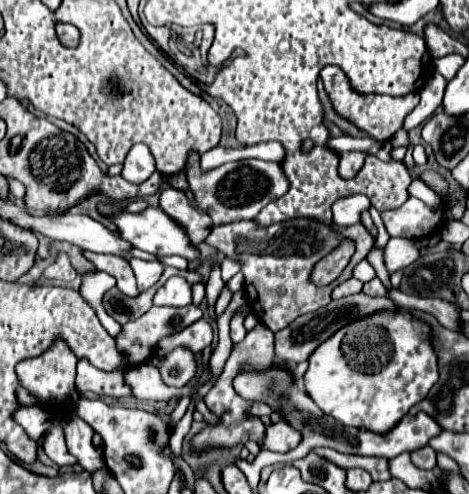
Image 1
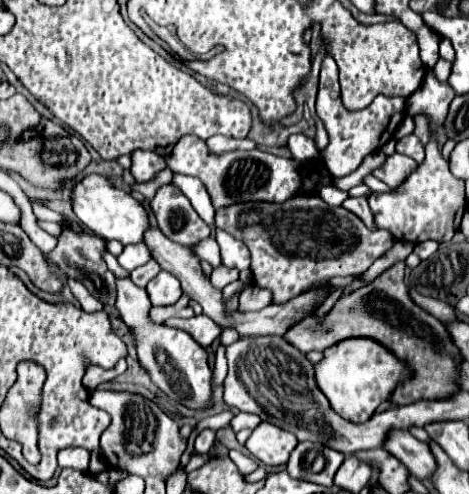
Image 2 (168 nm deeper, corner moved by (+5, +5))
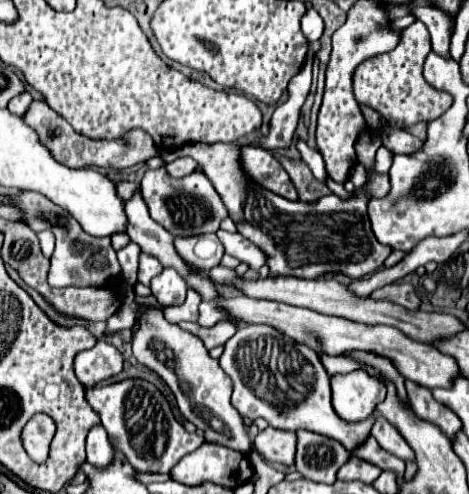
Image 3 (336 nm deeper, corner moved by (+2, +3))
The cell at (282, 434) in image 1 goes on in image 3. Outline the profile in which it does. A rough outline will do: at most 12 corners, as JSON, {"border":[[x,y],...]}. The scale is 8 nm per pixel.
{"border":[[266,427],[254,437],[270,463],[294,465],[296,433]]}

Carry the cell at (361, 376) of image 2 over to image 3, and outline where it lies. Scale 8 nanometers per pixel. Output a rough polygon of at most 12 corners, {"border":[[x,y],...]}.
{"border":[[366,369],[336,373],[332,405],[344,421],[362,421],[386,397]]}

